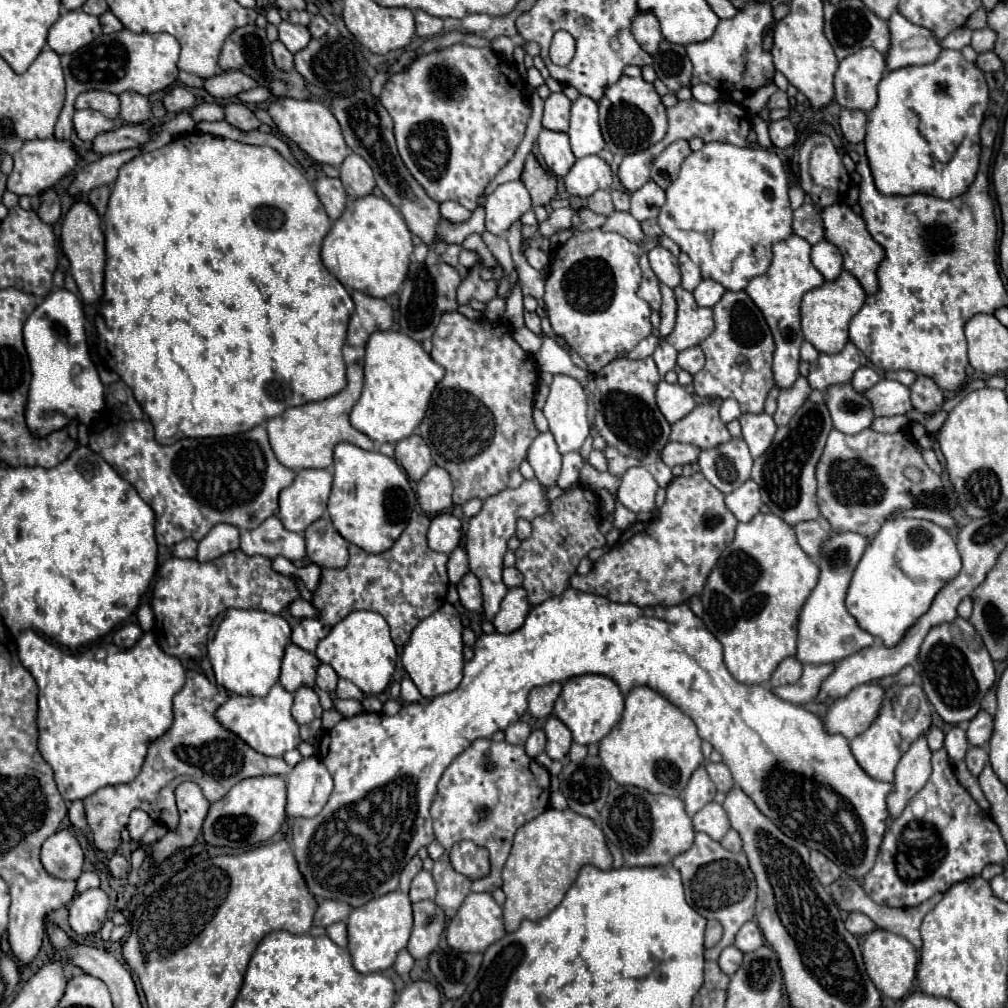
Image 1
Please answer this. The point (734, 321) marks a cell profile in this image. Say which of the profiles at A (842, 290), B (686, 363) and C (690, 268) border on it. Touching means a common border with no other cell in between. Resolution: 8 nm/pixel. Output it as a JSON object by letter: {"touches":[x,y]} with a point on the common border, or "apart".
{"A":"apart","B":{"touches":[705,358]},"C":"apart"}

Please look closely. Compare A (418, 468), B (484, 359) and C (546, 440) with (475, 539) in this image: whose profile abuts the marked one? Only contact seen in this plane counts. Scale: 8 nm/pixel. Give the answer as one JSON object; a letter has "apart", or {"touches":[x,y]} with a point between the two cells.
{"A":"apart","B":{"touches":[494,494]},"C":{"touches":[538,481]}}

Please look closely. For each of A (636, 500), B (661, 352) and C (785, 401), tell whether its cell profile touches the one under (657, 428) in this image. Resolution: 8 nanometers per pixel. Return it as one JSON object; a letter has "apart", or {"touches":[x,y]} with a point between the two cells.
{"A":{"touches":[646,470]},"B":{"touches":[656,366]},"C":"apart"}

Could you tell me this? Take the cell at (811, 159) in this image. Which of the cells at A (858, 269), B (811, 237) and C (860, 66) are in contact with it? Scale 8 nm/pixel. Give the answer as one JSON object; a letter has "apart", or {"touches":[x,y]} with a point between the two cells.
{"A":{"touches":[829,204]},"B":{"touches":[814,204]},"C":"apart"}

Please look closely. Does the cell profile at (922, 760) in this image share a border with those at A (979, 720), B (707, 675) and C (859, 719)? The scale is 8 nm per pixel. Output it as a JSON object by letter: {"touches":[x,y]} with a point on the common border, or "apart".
{"A":"apart","B":{"touches":[886,801]},"C":"apart"}

